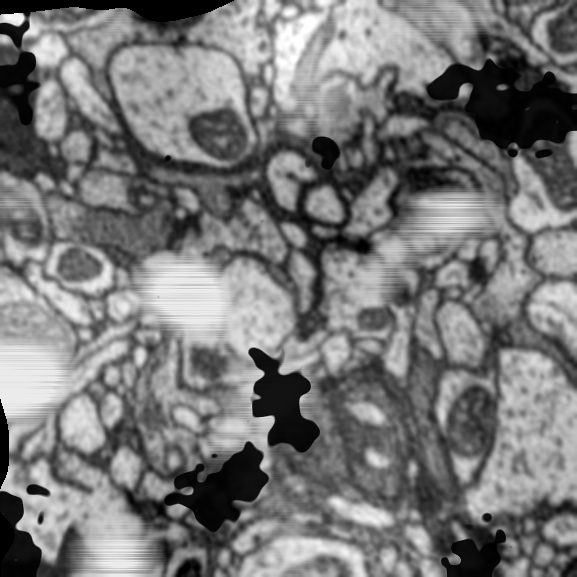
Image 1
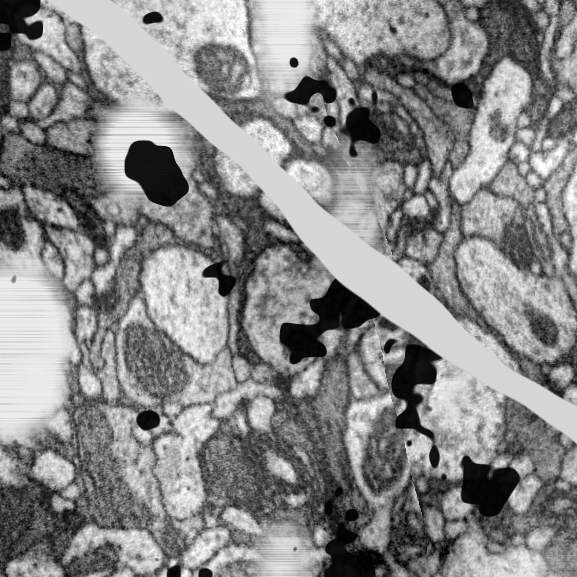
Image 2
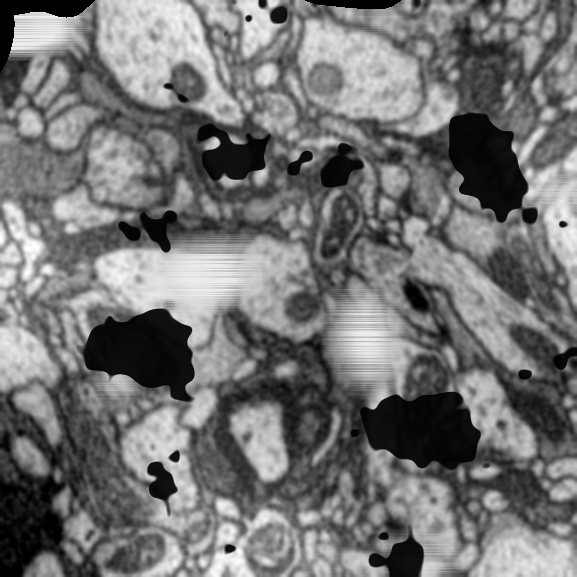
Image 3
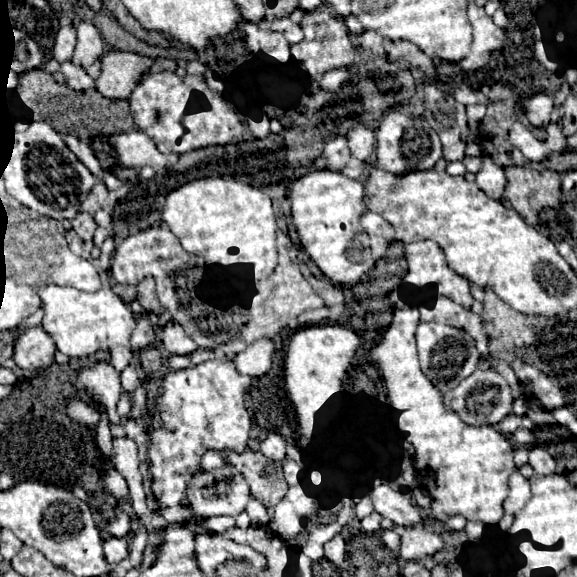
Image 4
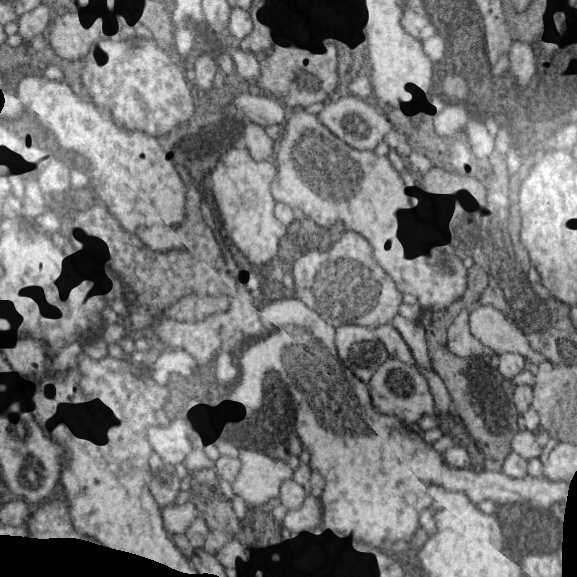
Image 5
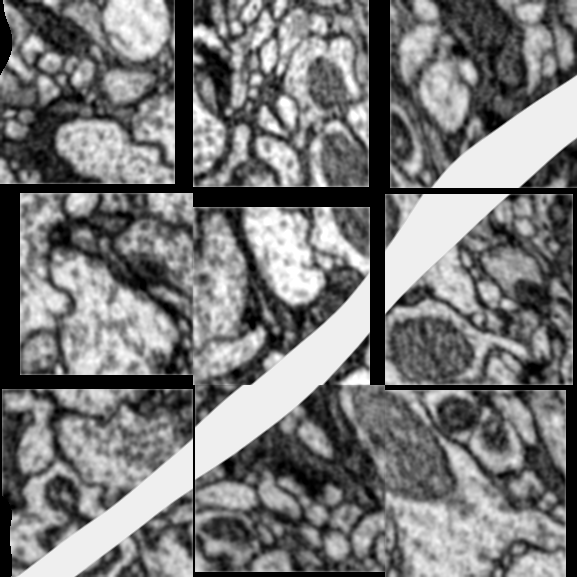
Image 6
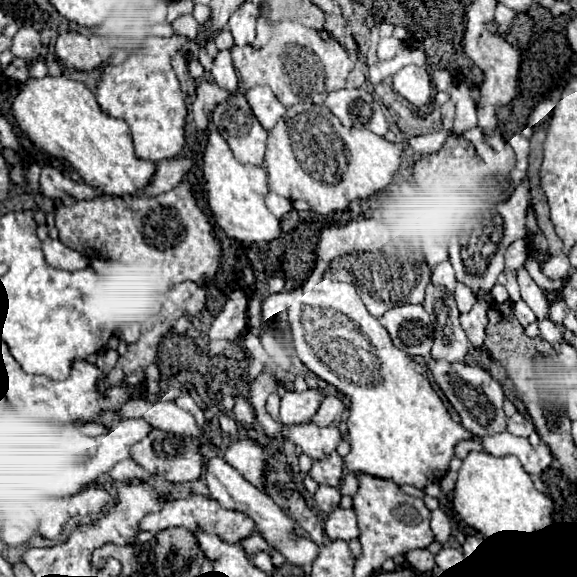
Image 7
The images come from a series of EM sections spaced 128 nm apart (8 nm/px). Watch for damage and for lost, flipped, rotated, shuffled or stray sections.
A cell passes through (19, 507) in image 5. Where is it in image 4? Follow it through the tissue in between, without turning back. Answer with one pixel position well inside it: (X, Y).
(121, 527)

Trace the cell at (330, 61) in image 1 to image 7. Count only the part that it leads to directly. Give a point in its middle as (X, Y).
(413, 84)

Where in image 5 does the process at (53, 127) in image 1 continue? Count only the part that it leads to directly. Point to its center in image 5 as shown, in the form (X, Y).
(4, 12)

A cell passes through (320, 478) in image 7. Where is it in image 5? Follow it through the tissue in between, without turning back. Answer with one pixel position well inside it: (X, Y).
(306, 519)

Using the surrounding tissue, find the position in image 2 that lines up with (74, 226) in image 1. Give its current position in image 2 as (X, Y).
(38, 170)

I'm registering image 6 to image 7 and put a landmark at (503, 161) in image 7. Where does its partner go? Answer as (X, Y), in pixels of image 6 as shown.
(526, 267)

